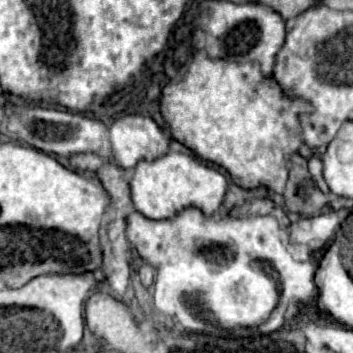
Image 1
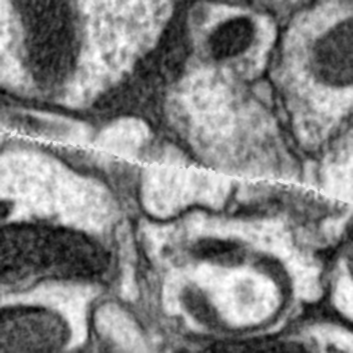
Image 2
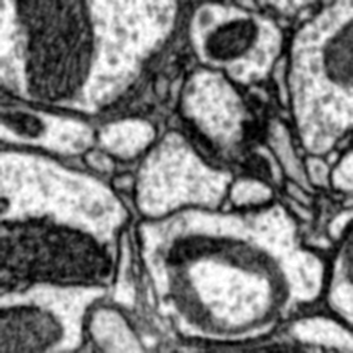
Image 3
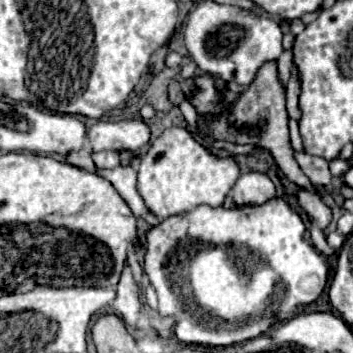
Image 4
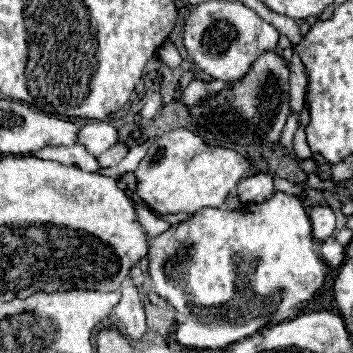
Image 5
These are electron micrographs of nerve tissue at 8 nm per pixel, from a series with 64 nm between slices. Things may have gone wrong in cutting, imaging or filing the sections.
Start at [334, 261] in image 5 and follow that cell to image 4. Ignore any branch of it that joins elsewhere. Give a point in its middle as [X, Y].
[317, 235]

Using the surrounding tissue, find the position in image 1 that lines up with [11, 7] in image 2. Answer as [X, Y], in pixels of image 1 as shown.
[17, 8]

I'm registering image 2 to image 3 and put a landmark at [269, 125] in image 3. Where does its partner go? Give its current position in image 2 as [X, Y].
[263, 124]

